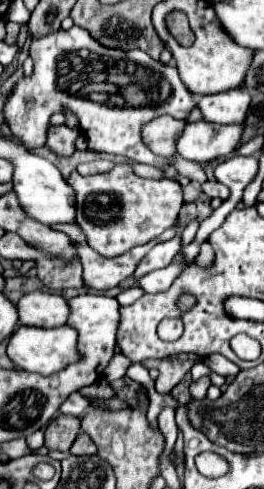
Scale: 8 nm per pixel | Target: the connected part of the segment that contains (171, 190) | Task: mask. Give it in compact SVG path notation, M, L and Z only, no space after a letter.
M117 164L111 172L95 174L95 176L81 176L73 172L67 182L77 192L77 224L81 224L87 242L93 250L97 250L105 258L115 258L133 246L147 244L149 240L163 234L167 228L171 228L177 222L179 210L183 206L183 190L177 180L161 178L161 180L145 180L133 174L129 164Z

